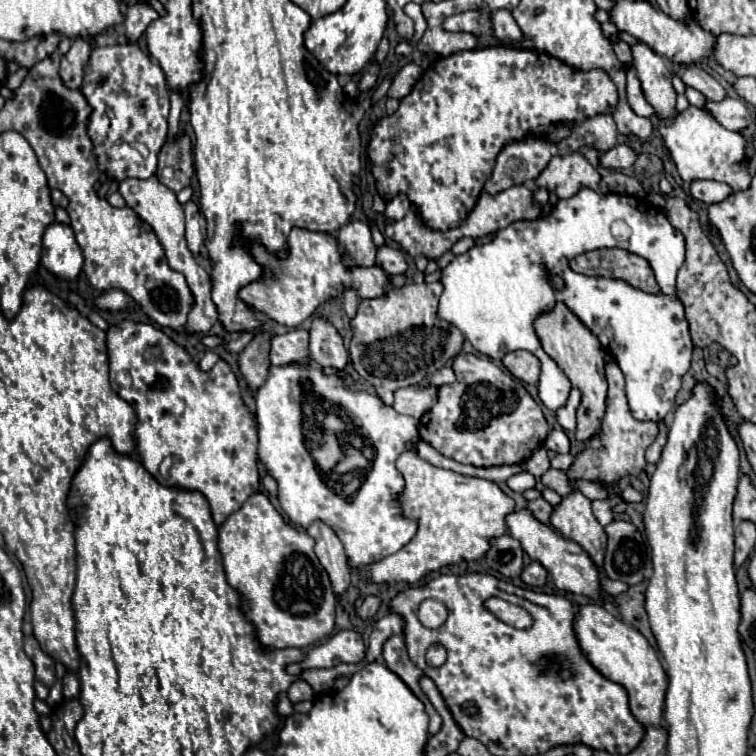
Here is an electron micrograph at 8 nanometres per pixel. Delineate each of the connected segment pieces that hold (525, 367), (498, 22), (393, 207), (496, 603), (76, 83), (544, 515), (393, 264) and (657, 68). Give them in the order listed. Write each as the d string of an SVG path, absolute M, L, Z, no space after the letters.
M526 350L508 352L502 358L502 364L517 379L530 384L538 383L540 360L534 354L526 352Z
M504 8L492 12L492 30L494 30L494 38L504 42L520 42L524 38L512 12Z
M398 194L394 200L390 200L390 202L386 204L384 218L386 218L386 222L396 222L396 220L402 220L410 208L412 208L412 204L408 202L408 198L406 198L404 194Z
M488 598L484 602L484 608L488 612L492 612L498 620L502 620L514 628L530 628L532 626L532 616L524 608L514 606L502 598Z
M74 38L72 48L68 50L66 56L62 56L60 64L60 76L70 88L80 88L82 78L84 78L84 66L90 58L92 44L86 38Z
M538 498L538 500L528 502L528 508L532 508L534 516L536 516L542 524L550 524L550 514L552 514L554 508L552 508L544 498Z
M388 245L377 249L376 265L380 264L388 274L392 275L403 274L408 269L404 253Z
M636 42L630 46L634 58L634 70L642 84L646 100L656 108L660 118L676 114L676 92L672 88L672 72L664 64L664 58L656 54L648 44Z

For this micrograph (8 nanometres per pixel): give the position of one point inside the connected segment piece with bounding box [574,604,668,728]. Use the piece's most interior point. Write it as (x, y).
(620, 652)

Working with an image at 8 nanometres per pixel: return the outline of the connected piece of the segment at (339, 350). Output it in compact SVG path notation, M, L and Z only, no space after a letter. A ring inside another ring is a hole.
M314 318L310 326L310 356L320 366L344 368L348 362L348 352L342 344L338 330L324 318Z

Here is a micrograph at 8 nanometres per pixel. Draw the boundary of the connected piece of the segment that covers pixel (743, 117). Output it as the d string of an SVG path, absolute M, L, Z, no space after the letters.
M724 98L720 102L706 100L704 110L708 110L728 130L742 130L754 120L750 110L746 108L746 104L742 100L734 100L734 98Z

